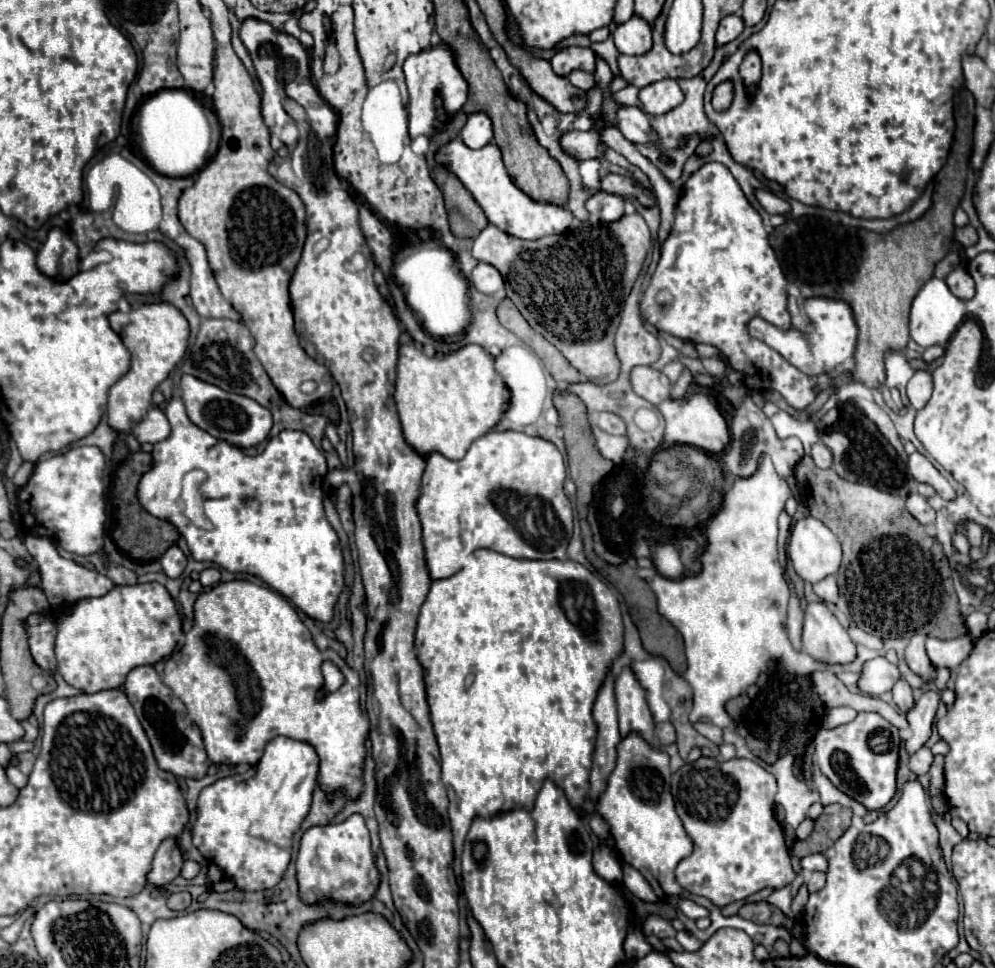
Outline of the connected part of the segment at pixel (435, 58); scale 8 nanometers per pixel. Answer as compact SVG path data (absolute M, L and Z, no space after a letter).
M430 47L428 51L422 51L420 55L410 55L404 65L402 65L404 77L406 77L406 87L408 87L408 129L410 129L410 139L416 139L418 135L432 137L440 131L438 121L436 121L436 107L434 99L436 95L442 99L442 109L448 121L462 109L466 103L468 95L468 83L464 83L464 77L460 71L456 71L456 63L452 63L452 51L448 47Z

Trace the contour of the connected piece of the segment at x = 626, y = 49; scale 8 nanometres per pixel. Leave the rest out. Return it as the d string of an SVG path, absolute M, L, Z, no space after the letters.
M636 15L624 25L616 27L612 39L622 55L644 55L652 49L652 31L648 23L644 23L644 19L636 19Z

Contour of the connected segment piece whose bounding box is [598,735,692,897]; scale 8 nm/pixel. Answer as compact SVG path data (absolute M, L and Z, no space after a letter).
M622 739L618 747L618 765L608 777L608 787L600 795L600 815L608 819L612 835L616 835L616 847L620 859L636 867L646 881L652 885L654 893L658 889L668 895L680 895L682 887L674 879L676 865L692 853L692 841L684 835L680 817L676 815L672 795L670 795L670 759L664 751L648 747L644 739Z

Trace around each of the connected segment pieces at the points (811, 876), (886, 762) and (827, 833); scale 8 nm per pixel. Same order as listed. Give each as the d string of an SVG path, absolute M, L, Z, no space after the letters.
M808 873L808 877L806 877L806 887L808 887L808 893L816 893L816 891L820 891L822 887L824 887L824 883L826 883L826 875L824 873Z
M858 713L854 721L840 725L836 729L820 729L816 735L816 763L820 771L834 783L834 787L858 803L862 803L868 811L882 809L896 795L896 773L898 773L898 755L900 751L900 735L898 729L888 723L878 713Z
M842 805L824 807L824 813L816 819L814 831L804 841L796 841L792 845L792 855L802 859L806 855L826 851L850 827L850 819L852 819L852 811Z

